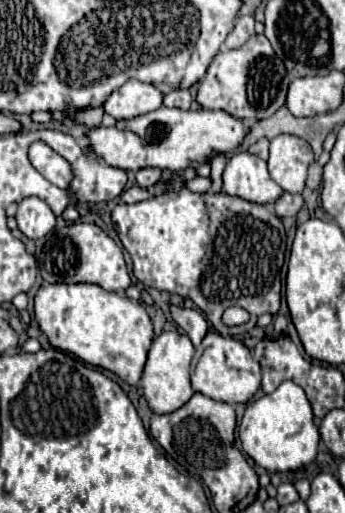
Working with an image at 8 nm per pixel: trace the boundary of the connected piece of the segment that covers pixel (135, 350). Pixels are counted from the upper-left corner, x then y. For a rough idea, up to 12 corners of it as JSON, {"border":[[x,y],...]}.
{"border":[[91,283],[43,285],[51,347],[141,379],[153,325],[141,303]]}

